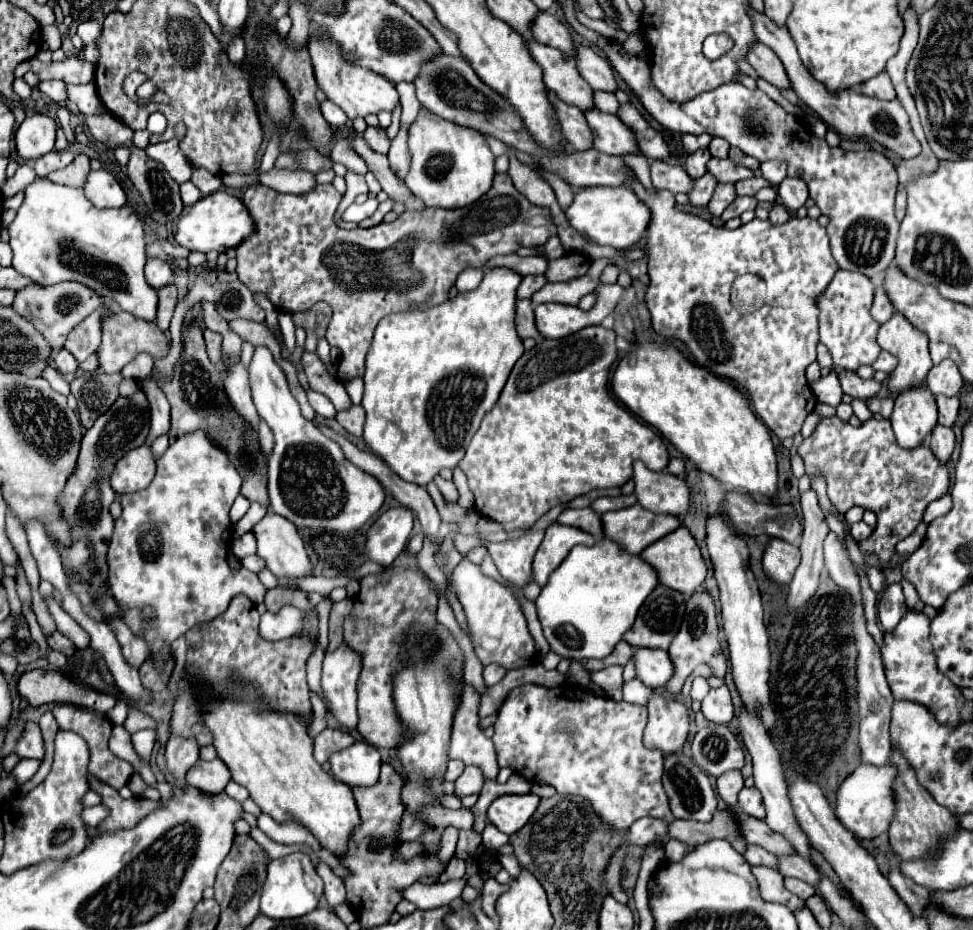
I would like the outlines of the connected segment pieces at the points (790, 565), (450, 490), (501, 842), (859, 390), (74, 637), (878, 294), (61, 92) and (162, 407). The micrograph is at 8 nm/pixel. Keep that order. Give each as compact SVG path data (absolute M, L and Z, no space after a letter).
M770 539L762 563L770 579L776 583L790 583L796 567L800 565L800 549L782 539Z
M436 475L434 481L436 481L438 489L442 491L442 495L444 495L448 501L456 501L456 499L458 499L458 491L456 491L456 485L454 485L452 481L446 481L446 479L442 479L440 475Z
M488 823L486 829L484 829L484 833L482 833L482 843L486 847L490 847L490 849L500 849L500 847L504 847L508 843L508 835L504 835L492 823Z
M836 367L836 371L838 371L838 379L842 383L844 393L848 393L854 399L870 399L870 397L878 395L878 391L882 389L882 383L878 383L874 379L870 379L870 381L860 379L856 373L848 373L846 369L840 369L840 367Z
M44 597L44 603L46 603L46 607L48 607L48 611L50 611L50 615L52 615L54 623L56 623L56 629L64 637L68 637L78 649L90 649L88 633L52 597Z
M876 285L874 287L874 305L872 305L872 317L878 321L878 323L884 323L888 321L888 317L892 317L894 313L894 307L892 307L892 301L884 289L884 285Z
M42 81L38 85L38 89L44 95L48 95L50 99L54 99L56 103L62 103L62 101L68 99L68 95L66 95L66 83L64 81Z
M142 381L142 389L148 393L148 401L152 405L152 417L150 417L150 433L146 439L146 445L152 445L152 441L160 435L166 435L170 429L170 405L164 397L164 391L154 381Z

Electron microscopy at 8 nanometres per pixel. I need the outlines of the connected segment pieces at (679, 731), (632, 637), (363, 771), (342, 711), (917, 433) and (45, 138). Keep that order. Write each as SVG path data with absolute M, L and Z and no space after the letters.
M652 691L648 699L648 725L644 743L660 749L664 755L680 751L690 731L688 707L662 691Z
M658 585L642 603L636 623L624 633L632 647L668 649L684 619L684 595Z
M362 741L354 743L348 749L342 749L340 753L334 753L330 757L330 763L332 775L348 787L370 787L378 781L382 759L374 745Z
M346 643L326 653L322 687L330 705L330 713L348 729L356 729L356 681L362 669L362 657Z
M926 385L908 389L896 397L890 423L902 447L906 449L918 447L934 429L936 421L938 421L936 399Z
M36 113L32 117L26 117L16 131L14 135L16 153L24 161L38 159L52 151L54 139L56 139L56 121Z

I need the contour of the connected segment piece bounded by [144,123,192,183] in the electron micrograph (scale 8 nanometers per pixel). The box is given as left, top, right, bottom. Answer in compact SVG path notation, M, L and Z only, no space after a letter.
M179 123L175 130L176 136L172 138L172 141L164 141L164 143L156 143L156 145L150 143L144 151L152 159L160 161L178 183L184 183L190 179L190 173L192 173L192 165L188 163L188 159L182 155L180 147L178 147L186 134L186 129L182 123Z

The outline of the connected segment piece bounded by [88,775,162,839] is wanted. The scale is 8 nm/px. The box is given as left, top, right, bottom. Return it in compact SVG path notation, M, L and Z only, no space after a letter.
M88 775L88 785L92 791L96 791L102 797L102 805L108 809L108 817L94 829L90 831L88 839L102 835L106 831L118 831L118 829L132 829L144 815L156 811L162 807L162 801L150 801L144 797L132 797L132 799L122 799L116 789L110 785L102 783L100 779Z

